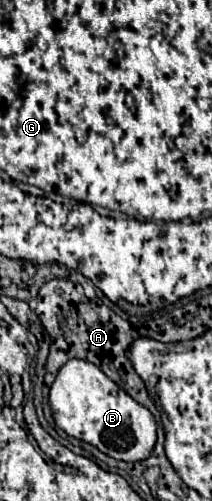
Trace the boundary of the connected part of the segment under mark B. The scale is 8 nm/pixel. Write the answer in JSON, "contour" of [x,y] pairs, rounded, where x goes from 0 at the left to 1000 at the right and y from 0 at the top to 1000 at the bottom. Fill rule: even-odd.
{"contour":[[[330,717],[264,749],[236,772],[236,812],[255,840],[321,868],[434,884],[481,904],[575,916],[660,920],[708,908],[736,884],[726,828],[566,776],[462,729]]]}

